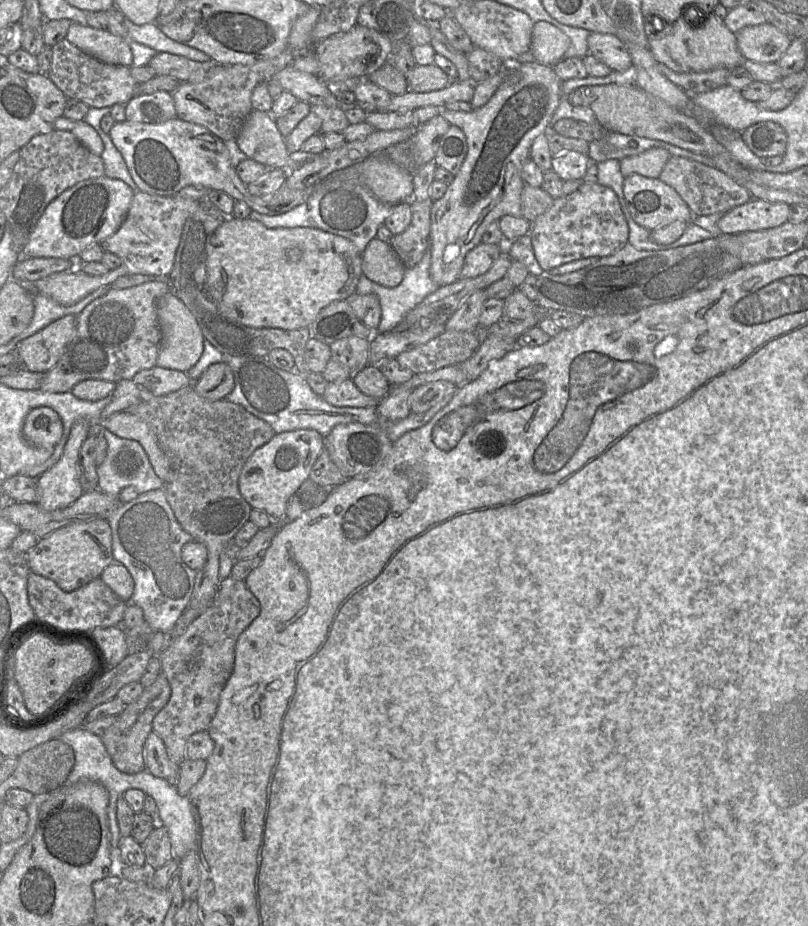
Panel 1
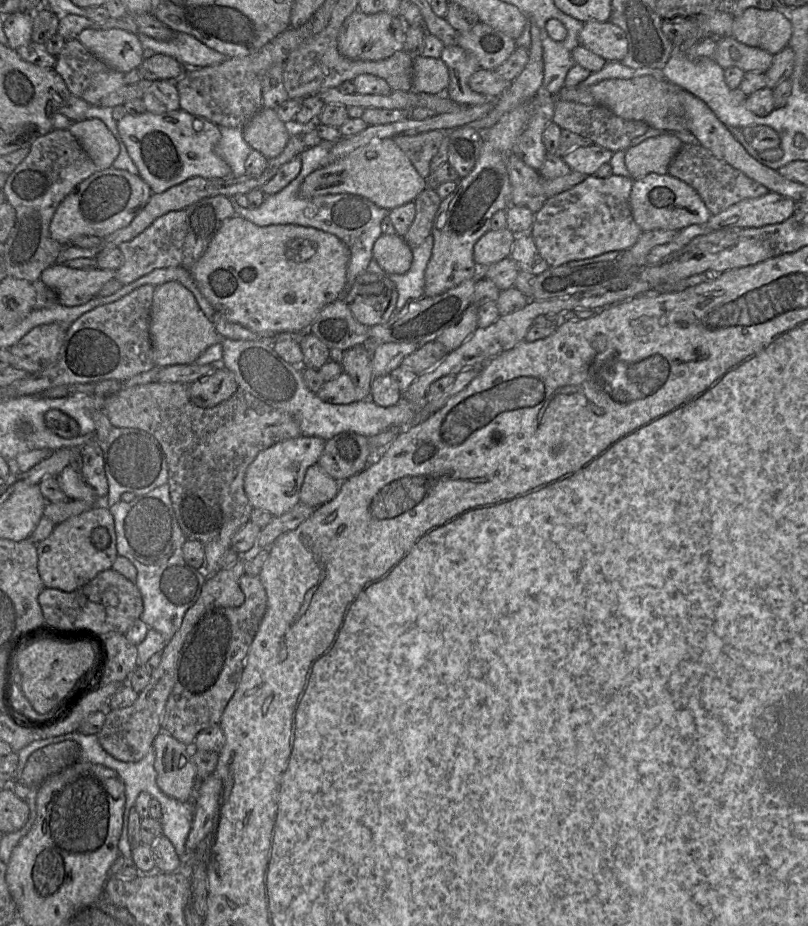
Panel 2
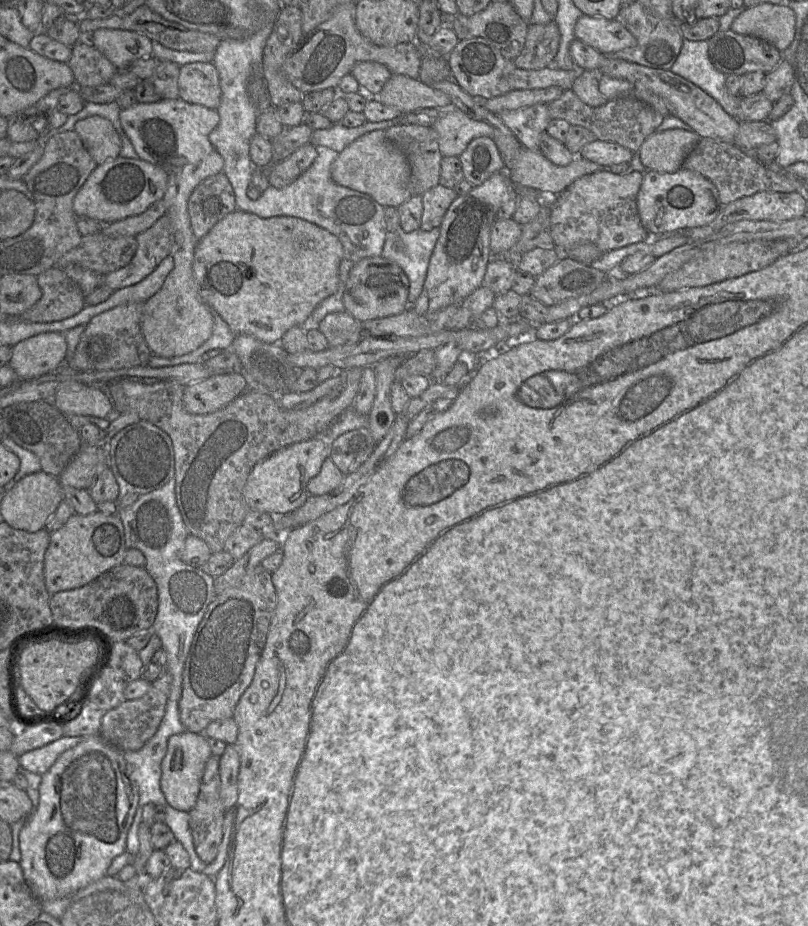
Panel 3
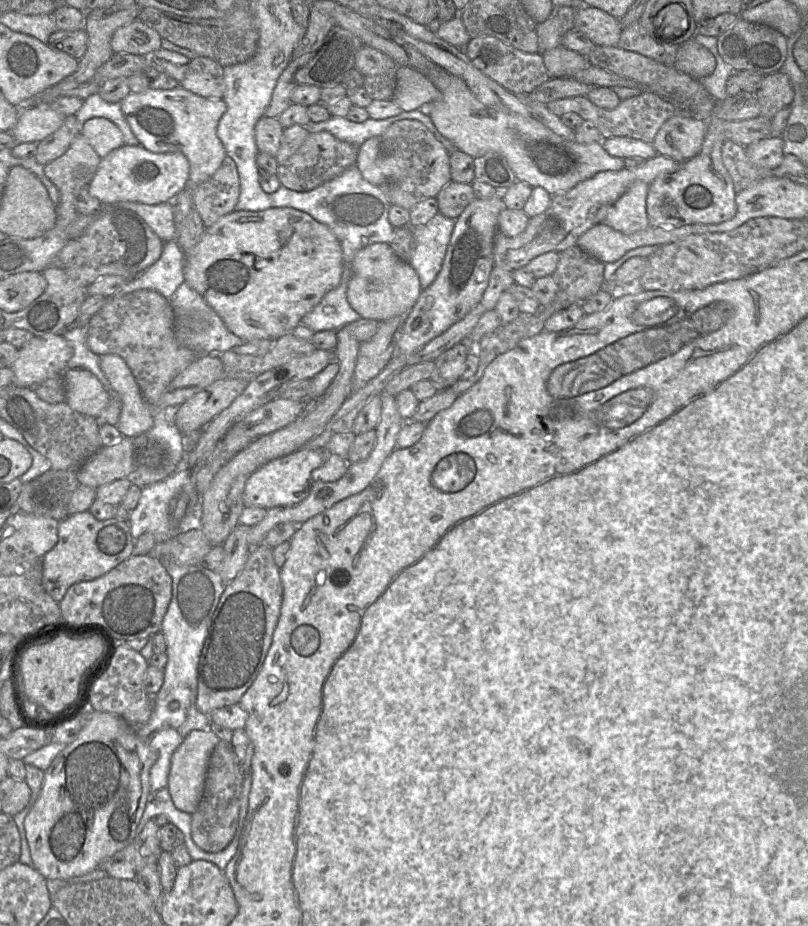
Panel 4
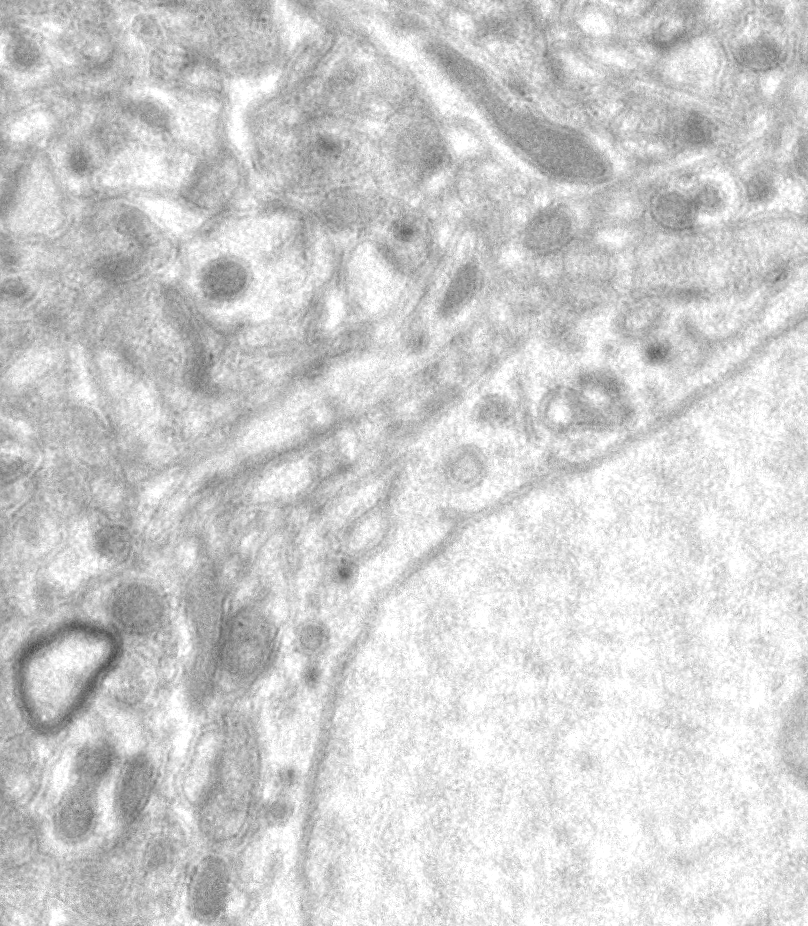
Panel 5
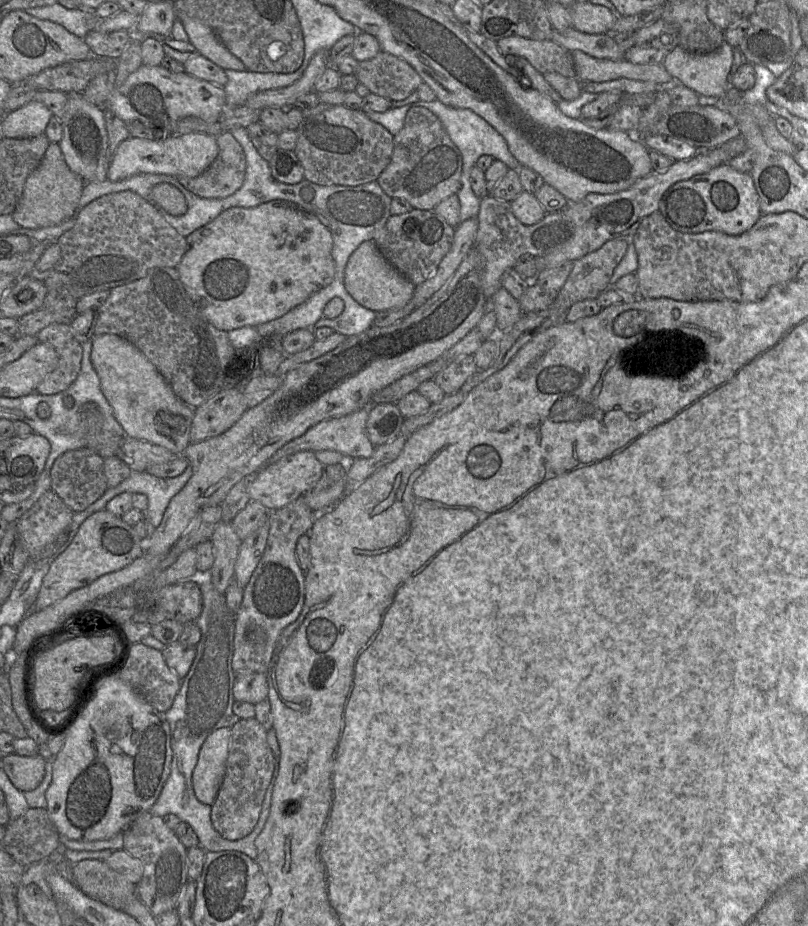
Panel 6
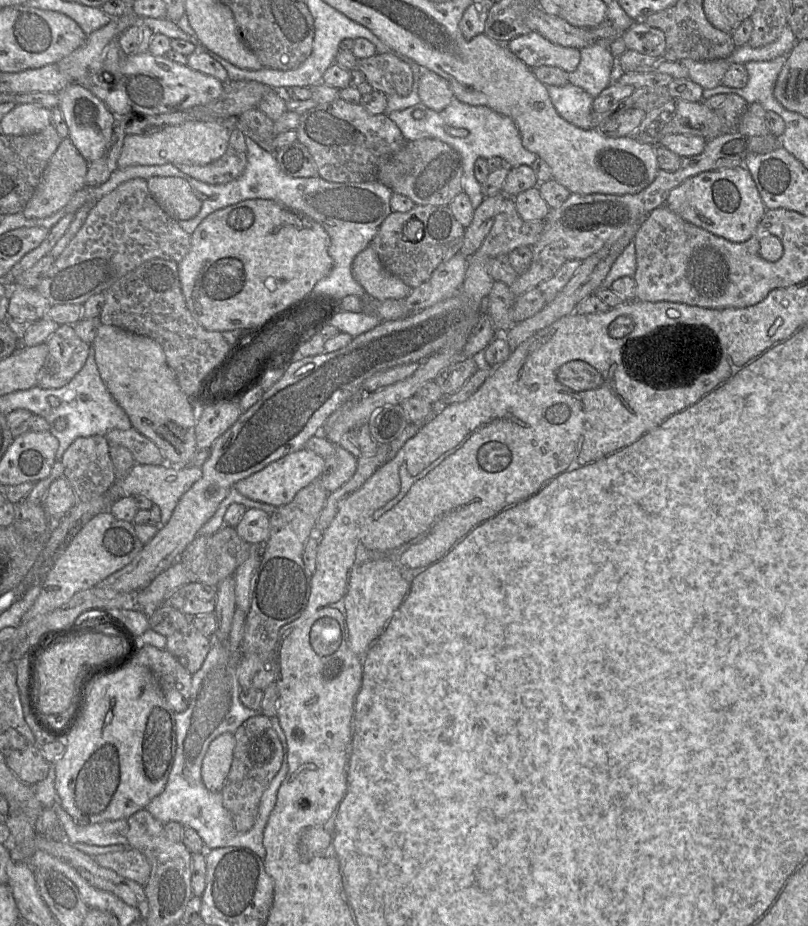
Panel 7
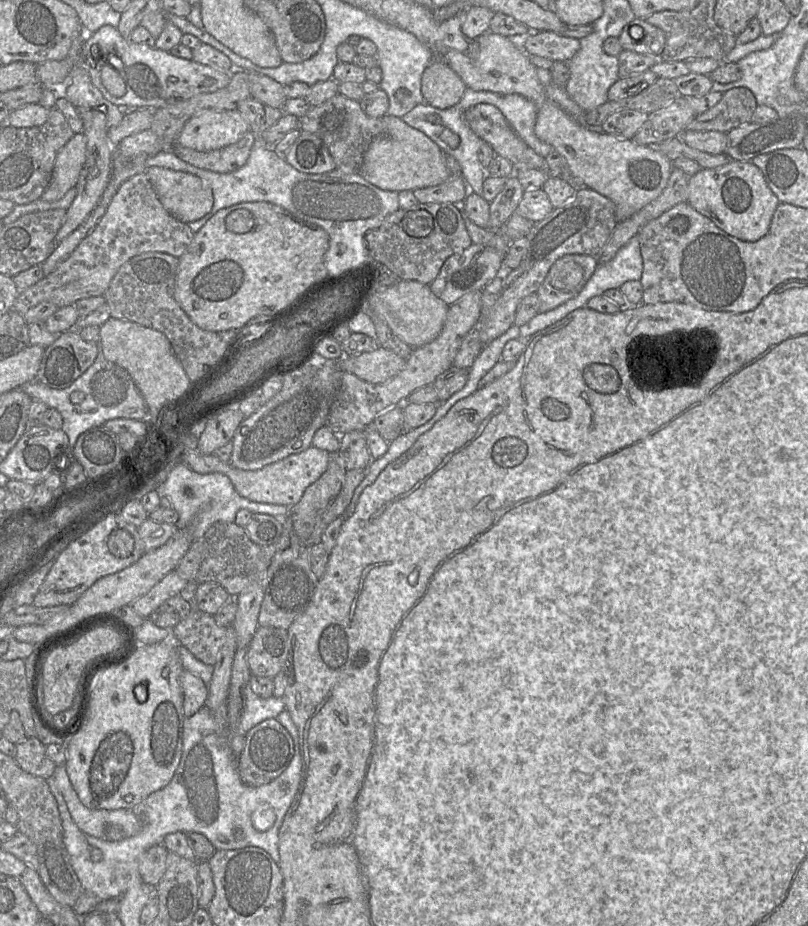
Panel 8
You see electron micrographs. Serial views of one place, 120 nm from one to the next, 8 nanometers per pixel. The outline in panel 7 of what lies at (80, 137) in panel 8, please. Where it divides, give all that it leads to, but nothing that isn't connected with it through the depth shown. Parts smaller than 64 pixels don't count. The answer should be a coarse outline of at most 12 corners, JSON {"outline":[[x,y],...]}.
{"outline":[[69,137],[22,210],[48,217],[86,187],[90,163]]}

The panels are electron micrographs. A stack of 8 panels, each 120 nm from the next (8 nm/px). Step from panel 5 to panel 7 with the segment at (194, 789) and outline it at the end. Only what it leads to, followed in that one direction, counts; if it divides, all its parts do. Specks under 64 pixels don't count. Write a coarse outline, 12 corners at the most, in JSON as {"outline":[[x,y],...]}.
{"outline":[[233,733],[209,745],[201,778],[210,791],[221,792],[231,768]]}

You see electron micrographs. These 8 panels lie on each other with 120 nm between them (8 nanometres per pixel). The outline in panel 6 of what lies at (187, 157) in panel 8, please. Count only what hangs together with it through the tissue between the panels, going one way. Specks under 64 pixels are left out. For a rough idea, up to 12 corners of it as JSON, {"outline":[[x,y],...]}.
{"outline":[[230,130],[197,177],[177,177],[205,199],[233,195],[244,183],[246,158]]}

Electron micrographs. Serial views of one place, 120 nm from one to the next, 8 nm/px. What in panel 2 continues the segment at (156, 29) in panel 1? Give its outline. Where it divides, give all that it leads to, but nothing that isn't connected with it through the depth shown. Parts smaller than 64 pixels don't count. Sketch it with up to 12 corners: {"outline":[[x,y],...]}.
{"outline":[[186,33],[162,41],[137,34],[144,49],[186,69],[224,62],[225,55]]}

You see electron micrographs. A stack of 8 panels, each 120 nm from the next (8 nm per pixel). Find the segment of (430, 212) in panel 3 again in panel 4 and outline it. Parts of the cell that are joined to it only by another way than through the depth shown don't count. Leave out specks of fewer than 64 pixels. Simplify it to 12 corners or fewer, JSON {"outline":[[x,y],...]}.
{"outline":[[450,181],[436,199],[456,219],[476,196],[471,184]]}

